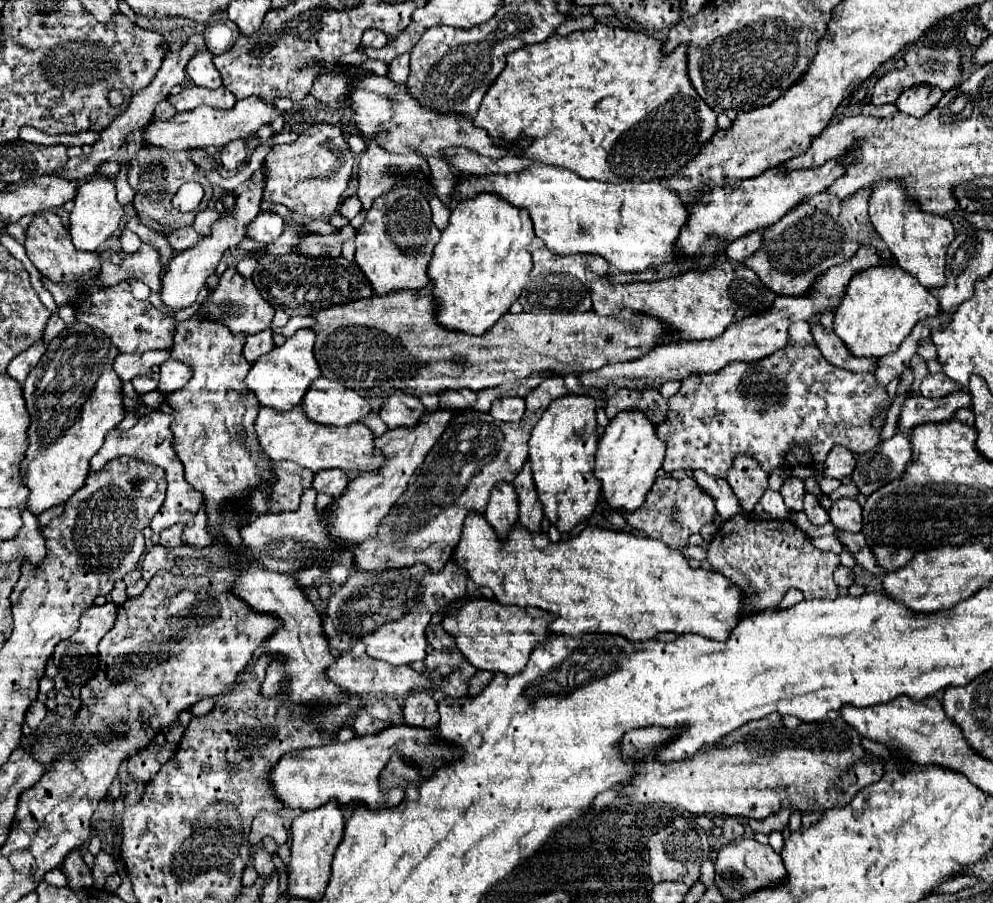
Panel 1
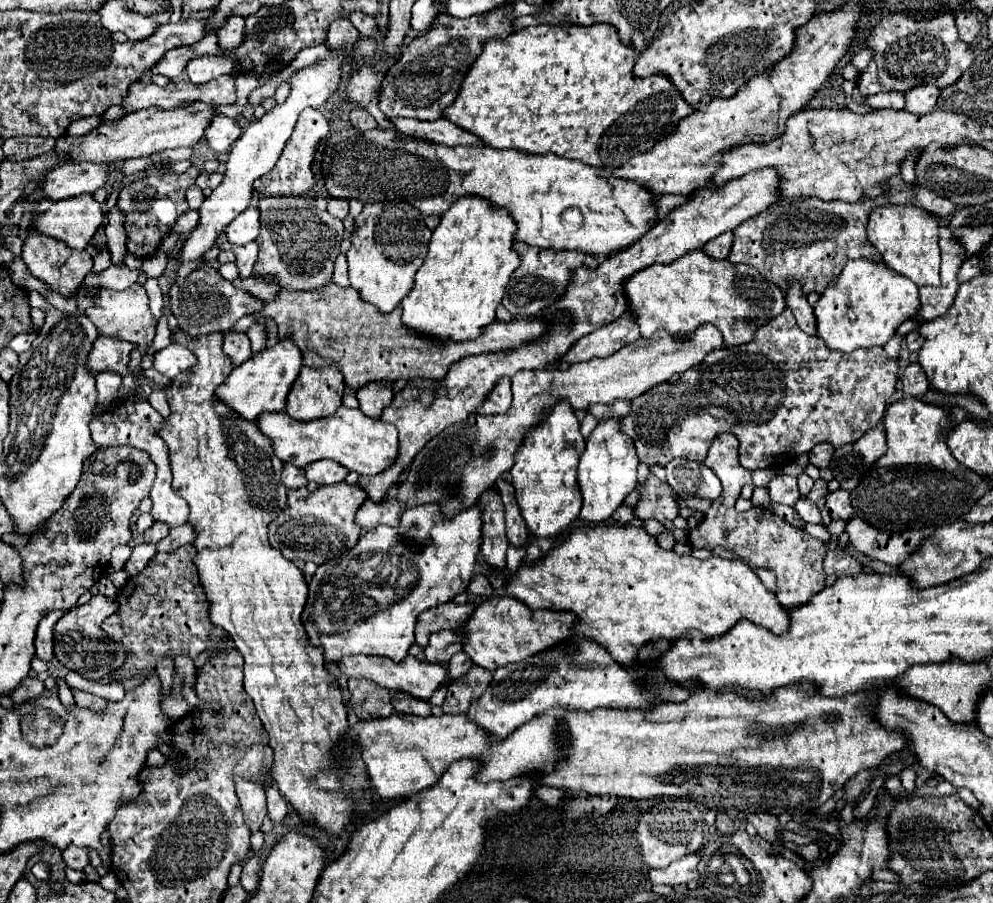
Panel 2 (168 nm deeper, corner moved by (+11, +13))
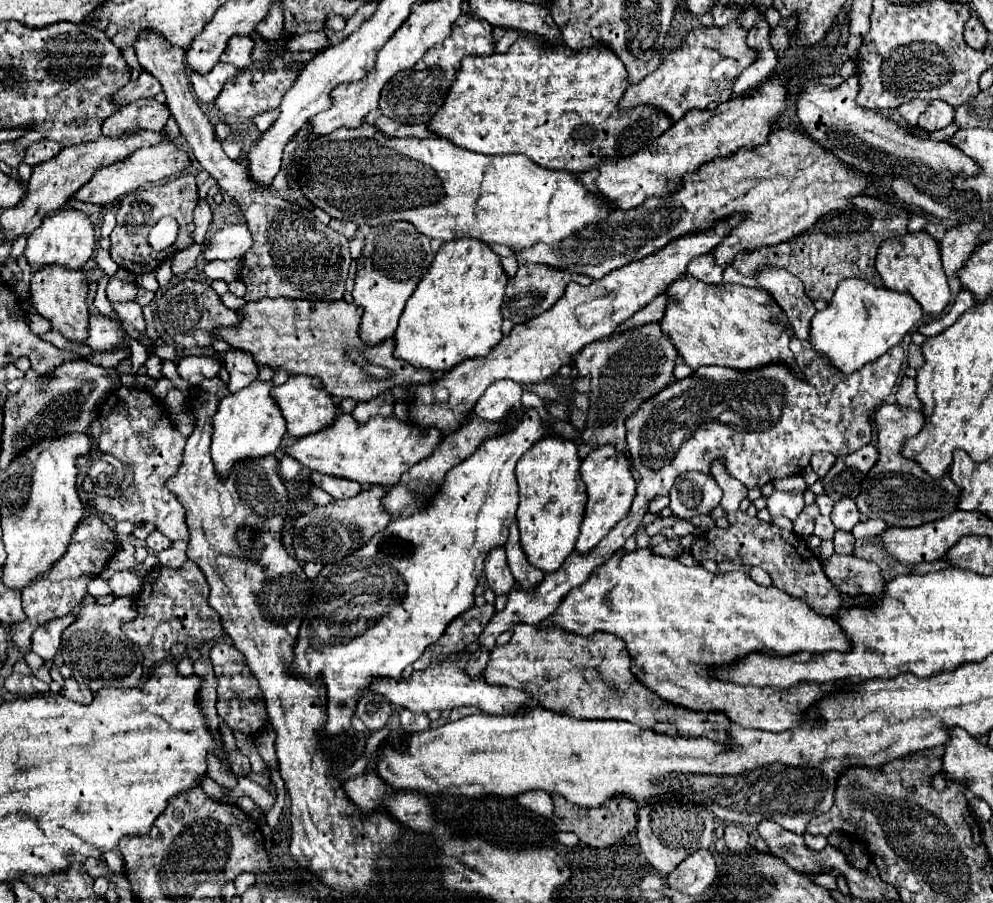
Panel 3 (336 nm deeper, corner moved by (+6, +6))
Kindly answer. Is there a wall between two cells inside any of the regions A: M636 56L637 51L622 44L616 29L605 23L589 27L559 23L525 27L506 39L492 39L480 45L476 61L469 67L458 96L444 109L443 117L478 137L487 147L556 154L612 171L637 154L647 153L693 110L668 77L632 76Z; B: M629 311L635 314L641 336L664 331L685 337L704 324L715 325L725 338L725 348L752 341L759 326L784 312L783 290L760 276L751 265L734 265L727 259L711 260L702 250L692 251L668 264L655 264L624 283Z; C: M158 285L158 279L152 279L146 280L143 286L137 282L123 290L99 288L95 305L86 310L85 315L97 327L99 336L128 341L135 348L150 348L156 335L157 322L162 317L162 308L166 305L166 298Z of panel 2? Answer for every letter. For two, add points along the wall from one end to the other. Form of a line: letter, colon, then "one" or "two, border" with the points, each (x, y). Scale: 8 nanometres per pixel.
A: one
B: one
C: two, border (143, 285), (148, 298), (151, 316), (157, 321)

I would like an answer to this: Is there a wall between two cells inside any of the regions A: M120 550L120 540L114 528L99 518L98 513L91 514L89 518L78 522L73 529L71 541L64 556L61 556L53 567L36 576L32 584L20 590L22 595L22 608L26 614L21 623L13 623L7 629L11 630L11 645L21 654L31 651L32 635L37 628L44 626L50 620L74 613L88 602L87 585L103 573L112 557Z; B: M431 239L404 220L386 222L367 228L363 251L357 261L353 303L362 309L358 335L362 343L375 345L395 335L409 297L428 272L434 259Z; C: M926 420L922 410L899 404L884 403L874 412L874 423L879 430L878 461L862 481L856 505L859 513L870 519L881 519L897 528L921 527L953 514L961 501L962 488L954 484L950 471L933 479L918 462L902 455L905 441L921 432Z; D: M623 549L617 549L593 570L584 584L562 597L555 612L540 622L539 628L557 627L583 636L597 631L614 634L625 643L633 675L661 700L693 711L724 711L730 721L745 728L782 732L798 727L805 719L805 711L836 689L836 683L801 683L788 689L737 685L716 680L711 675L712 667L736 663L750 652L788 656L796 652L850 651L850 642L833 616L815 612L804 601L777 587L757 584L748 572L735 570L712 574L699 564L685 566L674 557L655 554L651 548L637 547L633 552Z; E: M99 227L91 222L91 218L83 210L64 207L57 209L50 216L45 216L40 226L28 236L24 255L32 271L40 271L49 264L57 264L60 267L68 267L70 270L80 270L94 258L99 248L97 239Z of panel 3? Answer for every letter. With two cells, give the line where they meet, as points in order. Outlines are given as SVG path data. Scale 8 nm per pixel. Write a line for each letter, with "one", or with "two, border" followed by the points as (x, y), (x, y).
A: one
B: one
C: one
D: one
E: one

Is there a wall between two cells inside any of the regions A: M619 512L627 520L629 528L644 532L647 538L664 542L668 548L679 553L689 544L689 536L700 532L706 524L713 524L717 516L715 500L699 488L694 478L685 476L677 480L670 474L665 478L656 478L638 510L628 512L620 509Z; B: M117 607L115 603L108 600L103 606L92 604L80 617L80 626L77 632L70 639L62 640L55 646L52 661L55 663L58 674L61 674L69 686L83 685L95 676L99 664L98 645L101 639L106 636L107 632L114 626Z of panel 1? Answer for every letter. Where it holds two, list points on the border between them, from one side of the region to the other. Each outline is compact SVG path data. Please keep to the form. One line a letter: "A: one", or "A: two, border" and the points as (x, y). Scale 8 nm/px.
A: one
B: one

